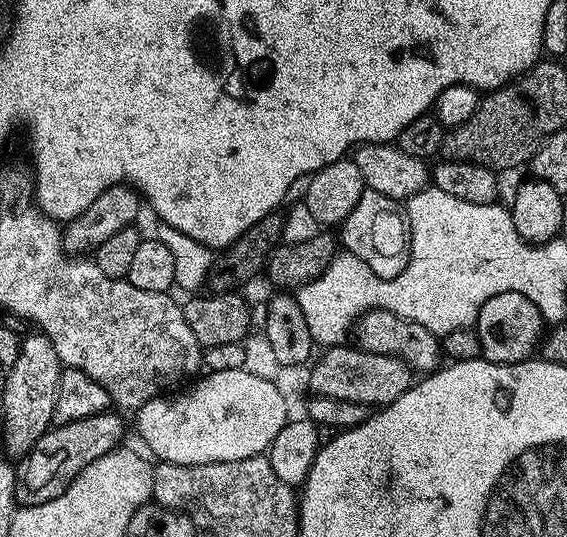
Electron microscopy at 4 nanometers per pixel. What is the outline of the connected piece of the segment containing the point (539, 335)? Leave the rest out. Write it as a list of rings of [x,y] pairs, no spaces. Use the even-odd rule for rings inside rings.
[[[503,291],[503,295],[491,295],[491,299],[483,303],[475,328],[484,360],[500,365],[514,365],[534,356],[543,340],[547,322],[541,317],[539,307],[535,307],[527,295],[519,295],[519,291]]]

